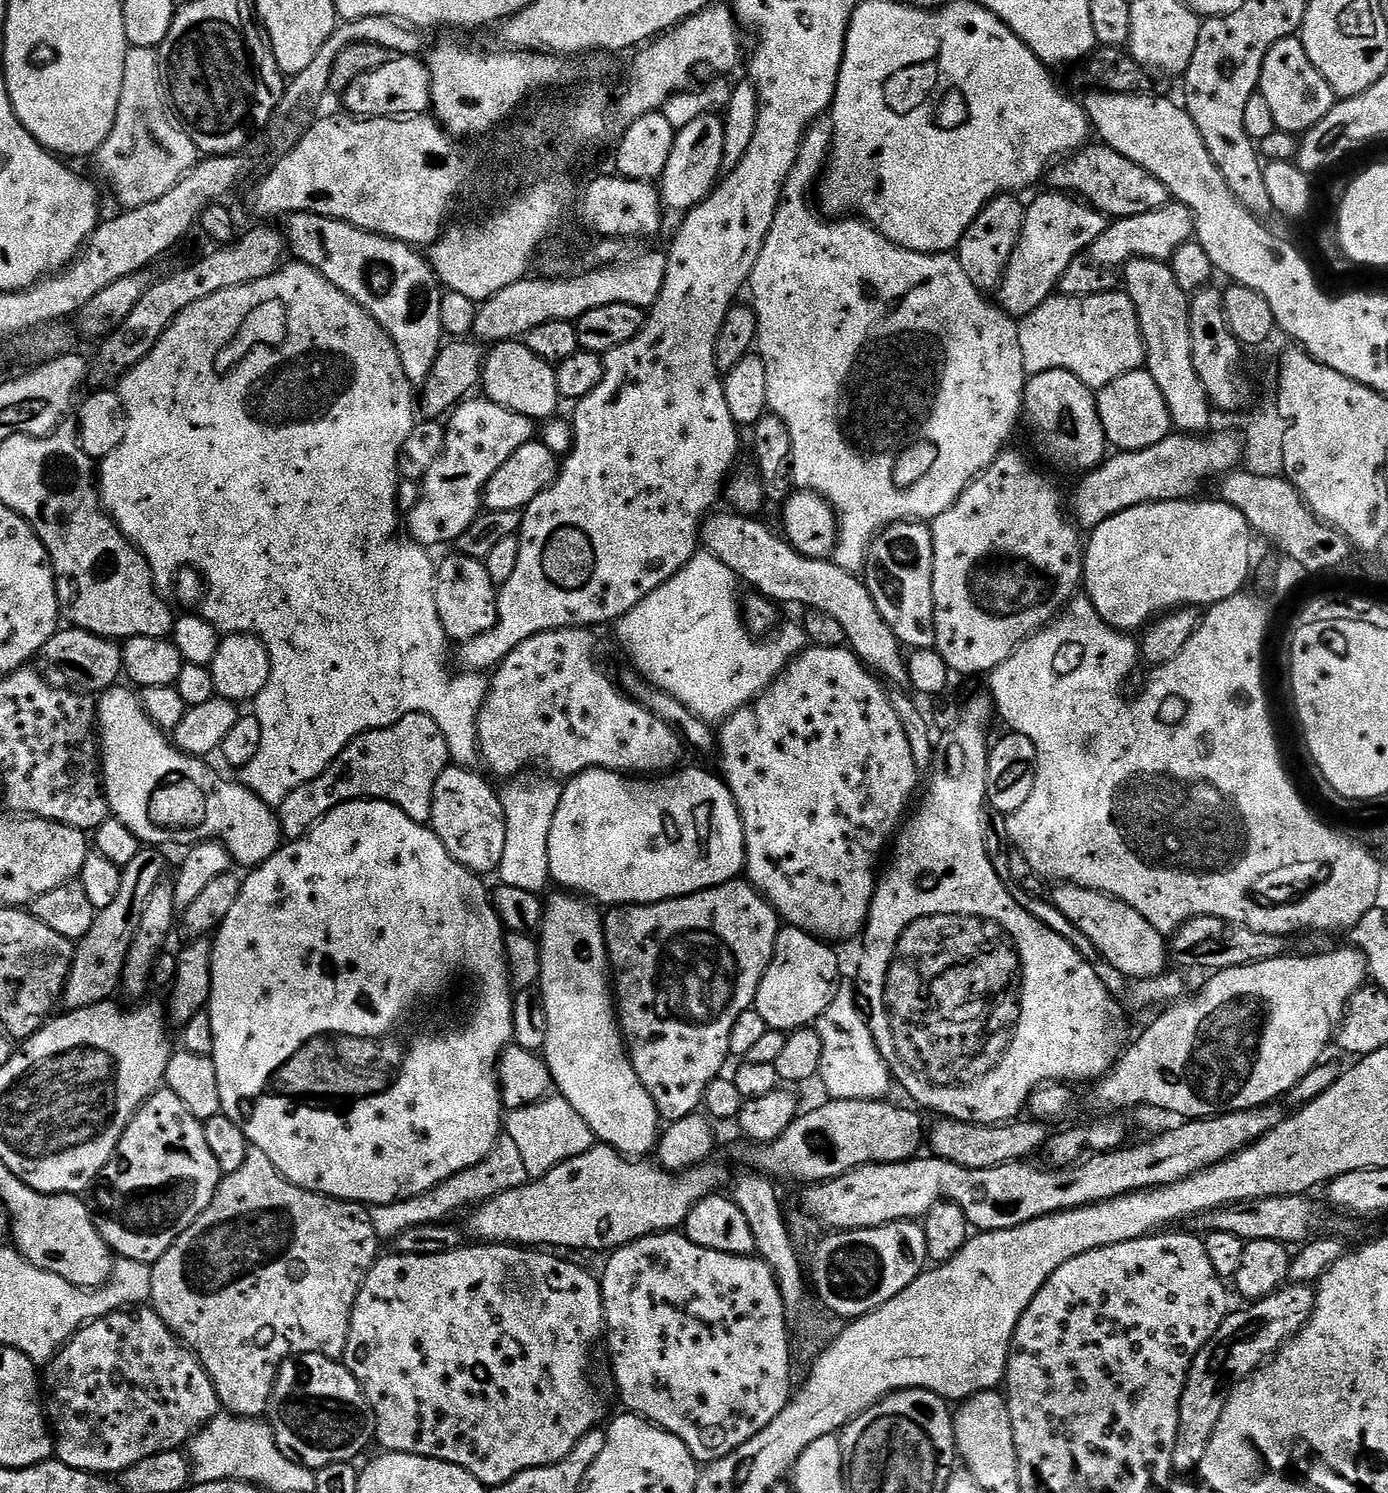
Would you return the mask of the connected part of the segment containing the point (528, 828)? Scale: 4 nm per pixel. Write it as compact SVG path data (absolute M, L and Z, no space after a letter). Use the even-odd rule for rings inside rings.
M527 776L513 779L512 788L500 792L506 818L506 850L502 854L498 880L500 884L514 886L514 890L540 894L543 893L543 888L550 884L548 839L562 788L555 779L543 780L540 776Z

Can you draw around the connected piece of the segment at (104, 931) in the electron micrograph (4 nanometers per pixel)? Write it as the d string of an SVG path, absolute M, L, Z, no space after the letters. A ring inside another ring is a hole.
M145 847L122 870L122 886L118 889L114 902L110 906L99 909L94 926L75 945L76 956L72 959L72 969L64 984L62 1004L65 1009L89 1008L95 1004L111 1001L120 988L120 976L124 972L126 954L130 950L130 942L134 938L134 930L138 930L138 922L142 922L142 910L146 910L146 902L150 902L150 894L154 894L154 886L165 879L163 851L155 847Z

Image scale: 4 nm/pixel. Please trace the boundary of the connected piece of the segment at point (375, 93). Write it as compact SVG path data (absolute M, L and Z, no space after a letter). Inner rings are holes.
M414 56L389 58L378 70L362 74L343 89L345 113L356 118L411 118L427 113L432 107L432 87L427 63Z

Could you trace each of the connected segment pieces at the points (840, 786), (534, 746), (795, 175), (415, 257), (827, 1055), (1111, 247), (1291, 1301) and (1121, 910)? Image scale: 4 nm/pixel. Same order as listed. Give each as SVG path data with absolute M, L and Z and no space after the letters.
M808 646L776 677L776 681L765 692L761 692L745 708L737 710L718 728L718 755L720 754L718 772L727 784L742 818L747 883L751 884L789 925L802 928L828 942L848 940L851 936L859 937L863 933L868 912L872 909L872 896L876 893L878 883L876 859L879 858L880 851L887 846L888 839L890 844L897 835L905 819L904 811L908 808L908 799L916 792L918 767L914 764L910 743L903 735L902 723L892 712L889 693L885 690L883 692L875 679L877 677L866 670L864 661L857 658L855 652L847 646L843 648Z
M559 628L553 632L534 634L534 638L526 638L526 642L522 642L522 646L513 650L495 669L494 675L496 677L494 675L491 677L488 697L484 699L484 704L480 707L480 717L476 719L478 752L483 763L484 760L488 763L490 771L497 772L500 776L508 776L507 778L516 778L528 770L523 770L523 768L528 768L531 764L545 764L553 772L549 772L553 777L571 778L578 775L579 772L585 772L587 768L605 768L611 772L623 772L625 774L668 774L679 765L676 763L680 760L682 741L666 722L660 721L654 713L644 708L638 701L632 700L627 692L618 687L617 681L615 684L604 673L603 666L596 661L596 640L591 636L592 634L591 631L583 628Z
M816 122L804 133L804 141L800 143L800 153L796 159L796 164L792 168L791 174L788 175L788 181L784 184L784 195L780 197L780 205L774 214L774 222L768 231L766 242L762 246L762 254L758 254L758 262L754 262L754 270L750 274L746 288L747 291L752 291L752 300L750 307L756 311L756 343L758 355L762 358L762 362L766 366L766 394L768 395L768 407L771 415L782 418L782 422L786 422L786 430L790 432L790 446L792 447L792 483L797 489L805 492L817 492L820 497L832 507L832 513L836 516L836 550L834 559L838 566L842 566L847 572L859 573L864 567L866 553L869 544L891 524L898 524L901 520L910 520L913 522L931 522L940 516L946 510L950 510L950 506L954 506L954 502L962 493L968 489L968 485L984 472L1000 457L1001 452L1005 451L1008 439L1012 436L1012 431L1016 428L1016 423L1019 425L1022 420L1022 409L1024 406L1024 386L1026 383L1026 373L1024 363L1022 362L1022 346L1018 342L1018 334L1020 333L1017 321L1009 316L1003 308L993 304L987 304L985 293L974 286L974 282L970 282L970 278L966 278L966 270L962 270L959 259L952 254L933 254L931 252L911 252L905 248L899 248L894 242L890 242L884 237L877 228L873 228L871 224L860 218L823 218L820 220L821 213L808 205L808 187L821 175L822 169L825 167L826 161L830 155L832 147L833 131L827 123Z
M291 212L283 221L282 233L297 261L310 265L315 272L322 275L342 294L346 294L358 306L362 306L386 330L386 334L394 342L398 350L398 358L402 358L402 370L406 370L406 378L413 386L423 385L427 380L434 362L438 358L442 341L445 339L440 321L440 297L442 285L423 255L420 256L415 247L404 244L400 240L391 240L388 236L380 236L377 232L367 232L354 227L344 220L331 220L322 214L306 214Z
M844 982L837 987L836 997L814 1025L818 1038L822 1038L818 1084L834 1100L883 1100L889 1095L887 1092L894 1088L892 1074L874 1042L865 1013L858 1003L857 989L848 984Z
M1169 202L1153 212L1138 214L1130 218L1116 218L1109 223L1108 229L1092 243L1090 259L1101 268L1119 269L1136 258L1147 260L1171 261L1178 246L1193 239L1192 212L1179 202Z
M1288 1282L1275 1294L1244 1306L1241 1312L1229 1311L1214 1338L1210 1338L1210 1342L1198 1350L1188 1371L1178 1406L1176 1449L1172 1455L1173 1473L1199 1469L1210 1438L1216 1432L1218 1418L1222 1416L1224 1404L1228 1401L1229 1389L1263 1368L1293 1336L1308 1325L1308 1319L1315 1309L1315 1287Z
M1060 882L1050 895L1050 901L1074 925L1077 931L1092 944L1099 959L1114 966L1125 978L1144 980L1147 976L1159 978L1165 975L1170 964L1170 953L1165 933L1154 930L1134 906L1122 902L1106 892L1095 892L1077 884Z

